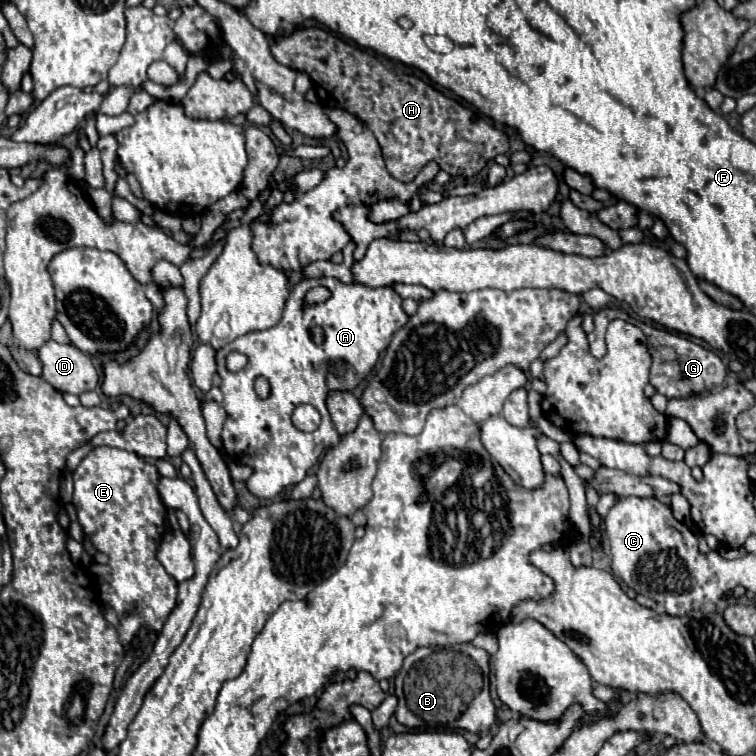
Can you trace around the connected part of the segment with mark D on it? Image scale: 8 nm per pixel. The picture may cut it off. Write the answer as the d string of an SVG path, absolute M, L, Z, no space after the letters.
M48 340L38 350L38 358L44 366L42 378L48 380L58 392L80 396L100 386L100 374L92 360L72 344Z

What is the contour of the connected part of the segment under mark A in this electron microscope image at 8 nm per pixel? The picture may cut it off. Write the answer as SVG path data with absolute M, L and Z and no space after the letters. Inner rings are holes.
M326 276L306 278L290 290L290 296L288 296L286 308L284 308L284 316L274 328L268 328L262 332L250 332L248 336L240 336L216 352L218 374L222 378L220 390L224 394L222 408L226 410L222 444L232 460L252 468L252 474L246 480L246 486L256 498L260 498L260 500L278 498L284 490L288 490L290 486L296 486L298 482L302 482L306 478L308 470L314 464L318 464L318 460L326 448L340 442L340 434L336 432L332 418L330 418L330 412L326 408L328 394L334 390L354 390L374 370L380 354L388 348L392 336L406 322L408 322L408 314L402 310L402 298L388 286L386 288L370 288L364 284L342 284L340 280L326 278ZM314 286L330 288L332 296L324 304L314 304L310 308L304 308L304 294ZM312 326L322 326L324 344L318 346L312 342L312 338L310 338ZM232 350L248 356L246 368L236 372L236 374L228 372L224 366L224 358ZM258 376L264 376L270 382L268 398L260 398L254 390L254 380ZM298 404L312 404L320 412L322 422L320 422L320 428L316 432L306 434L306 432L300 432L296 426L292 426L290 416Z

